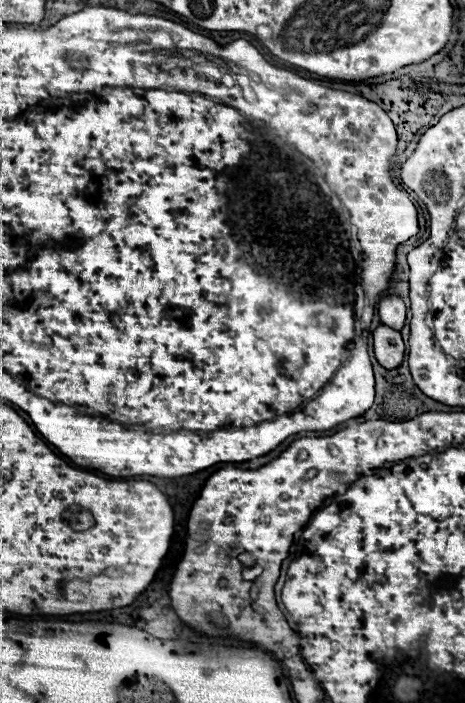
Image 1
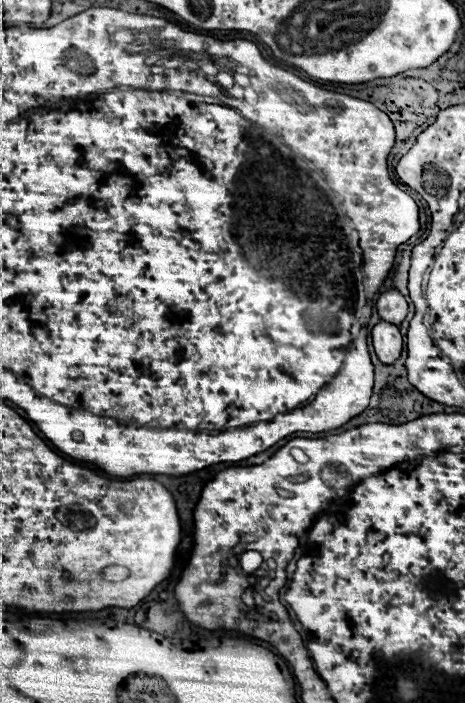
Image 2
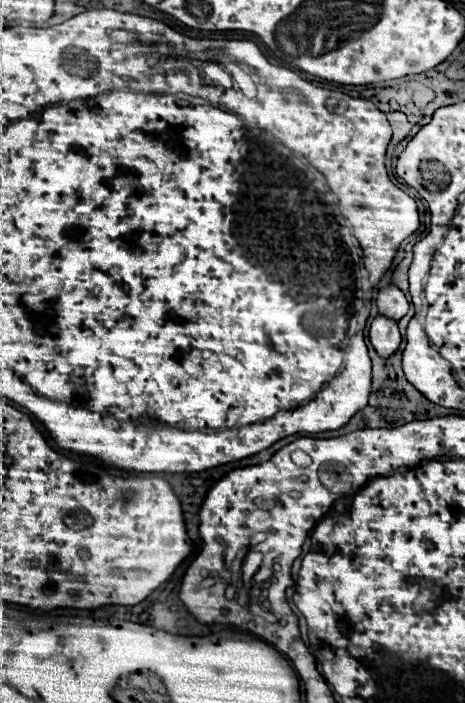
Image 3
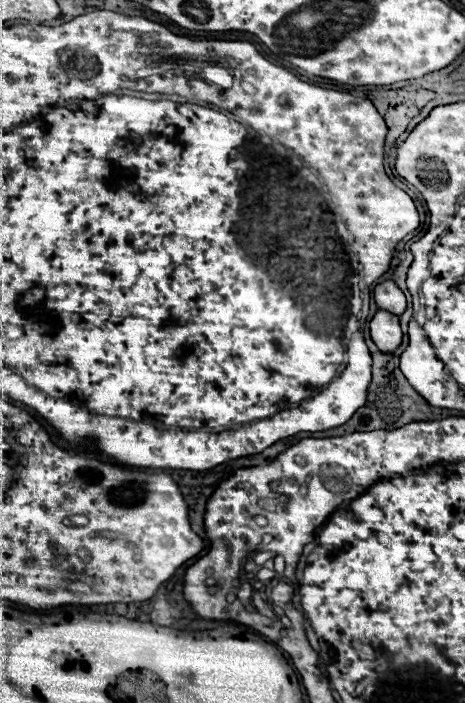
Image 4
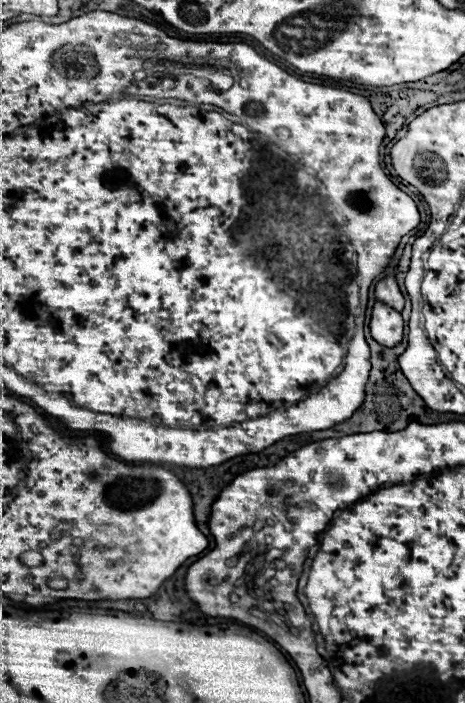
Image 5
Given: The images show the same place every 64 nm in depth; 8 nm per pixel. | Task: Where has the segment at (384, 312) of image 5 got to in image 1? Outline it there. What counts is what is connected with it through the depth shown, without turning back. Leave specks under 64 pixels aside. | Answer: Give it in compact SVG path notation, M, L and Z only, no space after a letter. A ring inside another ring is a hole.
M378 326L374 330L374 354L380 366L386 370L394 370L402 364L404 360L404 342L402 334L398 330L392 330L388 326Z

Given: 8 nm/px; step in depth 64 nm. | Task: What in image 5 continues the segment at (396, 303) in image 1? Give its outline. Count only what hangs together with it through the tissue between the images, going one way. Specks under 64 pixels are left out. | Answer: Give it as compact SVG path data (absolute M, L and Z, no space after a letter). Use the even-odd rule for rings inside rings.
M386 276L376 284L376 300L390 306L390 308L394 308L394 310L398 310L398 312L402 312L404 296L402 296L394 276Z

